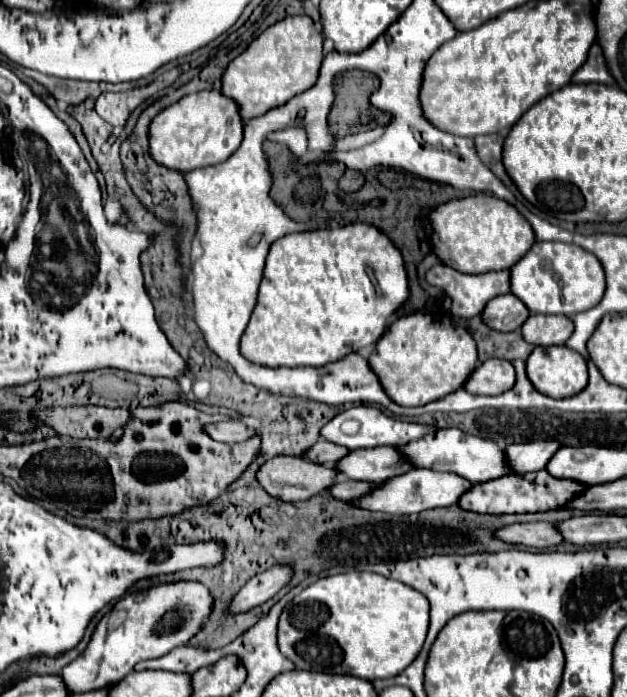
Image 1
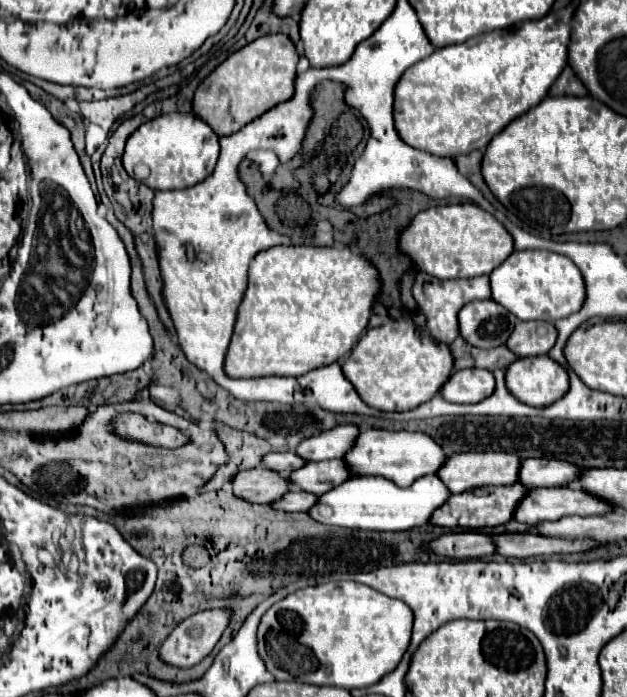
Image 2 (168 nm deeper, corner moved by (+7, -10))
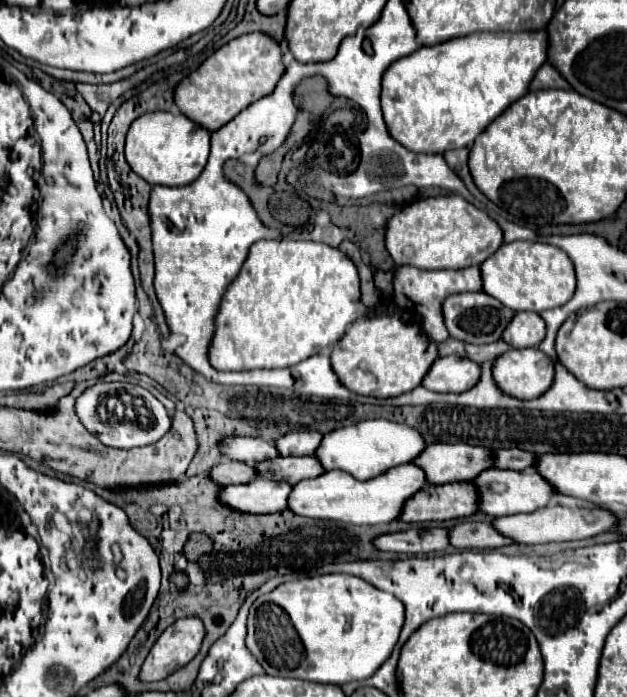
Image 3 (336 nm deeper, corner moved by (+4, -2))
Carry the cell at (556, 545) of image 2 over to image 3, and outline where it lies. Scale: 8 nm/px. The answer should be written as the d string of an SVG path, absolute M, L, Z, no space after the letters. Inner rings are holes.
M462 522L450 530L450 544L460 550L466 548L494 550L494 548L510 546L514 542L512 538L498 534L492 522Z

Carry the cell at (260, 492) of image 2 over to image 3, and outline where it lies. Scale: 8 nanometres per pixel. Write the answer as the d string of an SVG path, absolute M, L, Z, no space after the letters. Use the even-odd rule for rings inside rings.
M228 460L218 464L212 472L210 472L212 480L220 486L230 486L230 484L248 484L258 476L258 470L254 466L248 466L244 462L236 462L236 460Z

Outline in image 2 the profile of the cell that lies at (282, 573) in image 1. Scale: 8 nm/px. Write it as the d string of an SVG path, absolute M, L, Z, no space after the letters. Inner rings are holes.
M205 610L205 612L197 612L189 618L185 618L183 622L179 622L159 648L161 662L165 662L167 666L173 666L173 668L193 668L195 664L199 664L221 638L223 630L229 624L229 616L231 614L227 610Z

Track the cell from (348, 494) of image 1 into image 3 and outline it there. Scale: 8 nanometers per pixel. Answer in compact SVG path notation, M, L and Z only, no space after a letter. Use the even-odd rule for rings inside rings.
M254 478L250 484L226 486L220 498L226 506L252 514L270 514L288 508L288 496L292 486L288 482L270 482L266 478Z

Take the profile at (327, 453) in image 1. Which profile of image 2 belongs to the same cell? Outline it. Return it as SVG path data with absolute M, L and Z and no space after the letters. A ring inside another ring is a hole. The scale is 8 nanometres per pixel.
M271 452L271 454L265 454L263 456L263 466L277 472L277 474L283 474L287 476L289 472L301 468L305 464L303 458L299 458L297 454L293 452L283 452L283 454L277 454L277 452Z

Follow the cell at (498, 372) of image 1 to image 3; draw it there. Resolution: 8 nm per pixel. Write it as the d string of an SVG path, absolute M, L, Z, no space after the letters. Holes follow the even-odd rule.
M444 356L434 362L430 374L424 378L424 386L432 392L466 392L480 380L480 366L468 358Z

